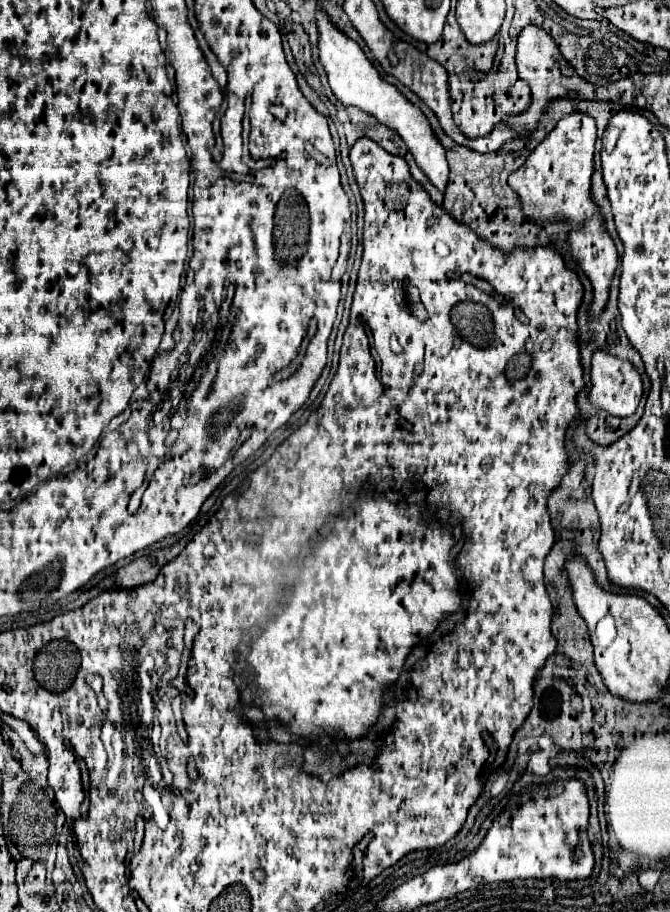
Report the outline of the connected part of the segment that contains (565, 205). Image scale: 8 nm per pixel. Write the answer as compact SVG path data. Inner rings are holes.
M574 112L566 118L562 118L558 122L558 128L554 128L544 138L544 142L540 142L538 148L528 156L524 166L520 166L514 172L514 176L510 178L510 188L520 196L524 212L534 224L540 224L540 218L552 220L554 216L564 216L564 218L570 220L572 230L569 232L567 245L570 248L571 255L578 260L578 264L582 266L582 270L586 272L586 276L590 278L590 282L594 286L594 302L590 306L590 312L598 316L608 302L608 286L610 286L614 270L618 266L618 254L614 240L610 238L606 230L606 224L598 214L598 206L590 198L590 184L592 184L592 172L594 172L594 162L592 162L594 142L596 142L596 122L590 116Z

